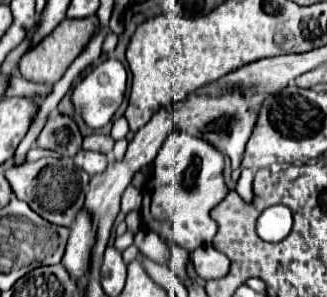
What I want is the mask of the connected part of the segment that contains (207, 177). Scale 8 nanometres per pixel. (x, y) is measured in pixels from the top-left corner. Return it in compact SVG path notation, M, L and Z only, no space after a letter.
M173 131L159 149L153 161L153 173L143 189L143 225L189 251L201 245L211 245L217 233L217 223L209 217L209 211L221 203L225 195L223 153L205 139L185 131Z

